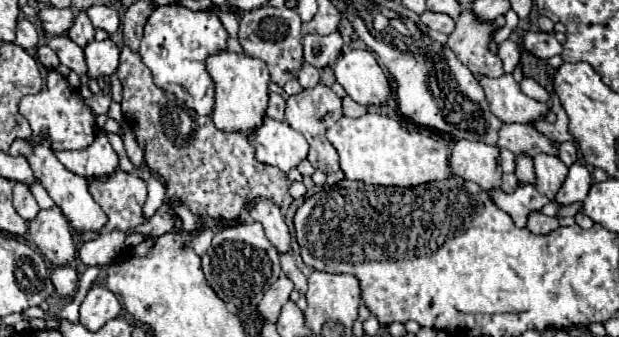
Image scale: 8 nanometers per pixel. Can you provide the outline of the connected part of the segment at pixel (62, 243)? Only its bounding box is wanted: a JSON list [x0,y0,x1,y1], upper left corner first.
[30,207,76,267]

